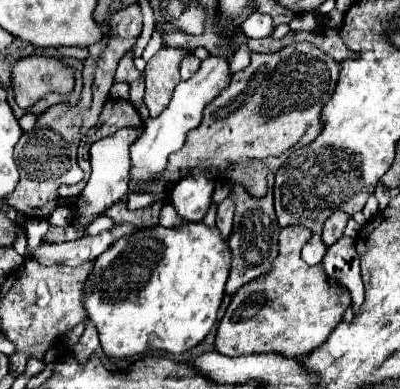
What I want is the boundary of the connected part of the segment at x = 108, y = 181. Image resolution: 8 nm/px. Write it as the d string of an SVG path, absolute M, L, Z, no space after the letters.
M141 123L139 127L123 127L117 133L99 139L91 145L89 149L89 159L91 159L91 177L83 189L81 199L75 203L73 213L81 217L83 225L89 225L93 219L97 219L105 209L109 209L115 201L119 201L123 195L129 193L129 169L131 169L131 157L129 157L129 149L133 145L133 141L137 141L137 137L141 135L141 129L145 127L145 123Z

